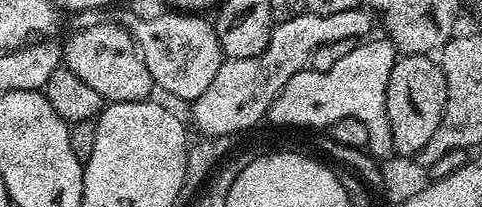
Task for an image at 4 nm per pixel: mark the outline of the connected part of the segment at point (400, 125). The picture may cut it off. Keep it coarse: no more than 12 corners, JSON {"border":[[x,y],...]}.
{"border":[[402,54],[386,83],[397,155],[417,157],[447,115],[429,55]]}

